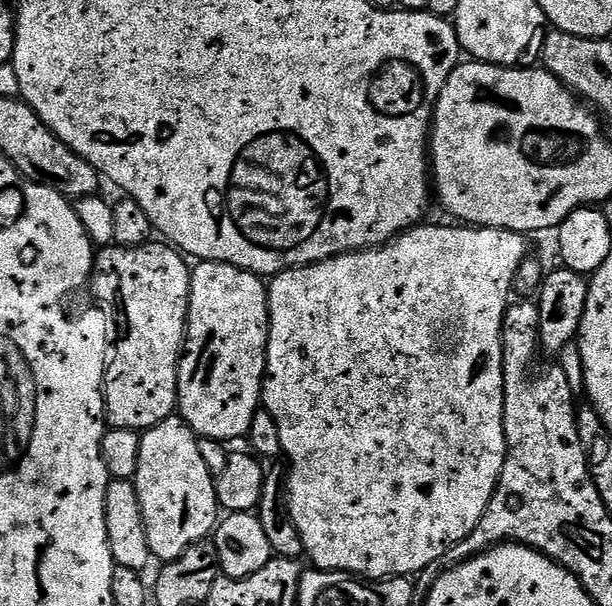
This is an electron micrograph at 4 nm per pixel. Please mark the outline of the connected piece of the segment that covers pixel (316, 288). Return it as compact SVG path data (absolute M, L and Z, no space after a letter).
M418 224L418 225L415 225L415 226L413 226L413 227L412 227L412 228L411 228L411 229L410 229L410 230L404 230L404 232L402 232L402 233L401 233L401 234L399 234L399 235L397 235L397 237L395 237L395 238L393 238L393 239L391 239L391 240L390 240L390 241L389 241L389 242L386 242L386 243L385 243L385 245L384 245L384 246L374 246L374 247L372 247L372 248L370 248L370 249L368 249L368 250L354 250L354 251L353 251L353 253L352 253L352 254L340 254L340 255L339 255L339 256L335 256L335 257L334 257L334 258L328 258L328 259L327 259L327 260L323 260L323 261L322 261L322 262L312 262L312 263L311 263L311 265L310 265L310 266L296 266L296 267L295 267L295 268L291 268L291 269L290 269L290 270L285 270L285 271L284 271L284 272L282 272L282 274L275 274L275 275L272 275L272 278L271 278L271 281L270 281L270 282L269 282L269 283L268 283L268 286L267 286L267 289L268 289L268 291L269 291L269 343L268 343L268 344L267 344L267 352L266 352L266 353L265 353L265 380L264 380L264 382L262 382L262 383L261 383L261 406L262 406L262 407L263 407L263 409L265 409L265 410L266 410L266 411L267 411L267 412L271 412L271 416L272 416L272 417L273 417L273 419L274 419L274 420L275 420L275 424L276 424L276 425L277 425L277 427L278 427L278 428L279 428L279 440L280 440L280 441L281 441L281 449L282 449L282 451L283 451L283 454L284 454L284 457L285 457L285 458L286 458L286 459L287 459L287 458L288 458L288 457L289 457L289 466L290 466L290 467L289 467L289 466L288 466L288 470L287 470L287 489L288 489L288 491L289 491L289 507L290 507L290 508L291 508L291 516L292 516L292 517L293 517L293 519L294 519L294 520L295 520L295 528L299 528L299 536L303 536L303 548L304 548L304 549L305 549L305 554L306 554L306 555L307 555L307 558L310 558L310 560L311 560L311 561L313 561L313 562L310 562L310 563L312 563L312 565L313 565L313 566L314 566L314 567L316 567L316 569L318 569L318 570L340 570L340 571L341 571L341 573L343 573L343 574L351 574L351 575L354 575L354 576L356 576L356 577L357 577L357 578L358 578L358 579L361 579L361 580L384 580L384 579L386 579L386 578L396 578L396 577L398 577L398 576L416 576L416 575L418 575L418 574L420 574L420 573L421 573L421 570L422 570L422 569L423 569L423 568L427 568L427 564L431 564L431 563L432 563L432 562L434 562L434 561L435 561L435 560L439 560L439 559L440 559L440 558L442 558L442 556L444 556L444 555L445 555L445 554L446 554L446 552L447 552L447 551L449 551L449 550L450 550L450 549L451 549L451 547L453 547L453 546L454 546L454 545L455 545L455 544L459 544L459 543L460 543L460 542L461 542L461 541L462 541L462 540L463 540L463 539L464 539L464 538L466 538L466 537L467 537L467 536L471 536L471 532L472 532L472 531L473 531L473 529L474 529L474 528L475 528L475 524L479 524L479 520L480 520L480 519L481 519L481 517L482 517L482 516L483 516L483 512L487 512L487 504L488 504L488 503L489 503L489 501L490 501L490 500L491 500L491 496L492 496L492 495L493 495L493 493L494 493L494 492L495 492L495 488L496 488L496 487L497 487L497 481L498 481L498 480L499 480L499 476L500 476L500 475L501 475L501 473L502 473L502 472L503 472L503 464L504 464L504 463L505 463L505 457L506 457L506 456L507 456L507 452L508 452L508 451L509 451L509 449L508 449L508 448L507 448L507 440L506 440L506 439L505 439L505 377L504 377L504 376L503 376L503 344L502 344L502 343L501 343L501 325L502 325L502 324L503 324L503 320L504 320L504 319L505 319L505 310L506 310L506 308L507 308L507 307L508 307L508 306L509 306L509 303L510 303L510 301L511 301L511 295L509 295L509 293L511 293L511 292L512 292L512 290L515 290L515 283L516 283L516 280L517 280L517 270L518 270L518 268L520 268L520 266L521 266L521 265L522 265L522 263L523 263L523 261L524 261L524 260L525 260L525 259L526 259L526 258L527 258L527 255L528 255L528 254L529 254L529 253L530 253L530 252L528 252L528 250L529 250L529 242L530 242L530 239L529 239L529 238L528 238L528 237L526 237L526 235L523 235L523 234L516 234L516 232L515 232L515 231L514 231L514 230L500 230L500 229L499 229L499 228L491 228L491 227L490 227L490 226L470 226L470 225L468 225L468 224L453 224L453 225L457 225L457 226L425 226L425 225L426 225L426 224Z

